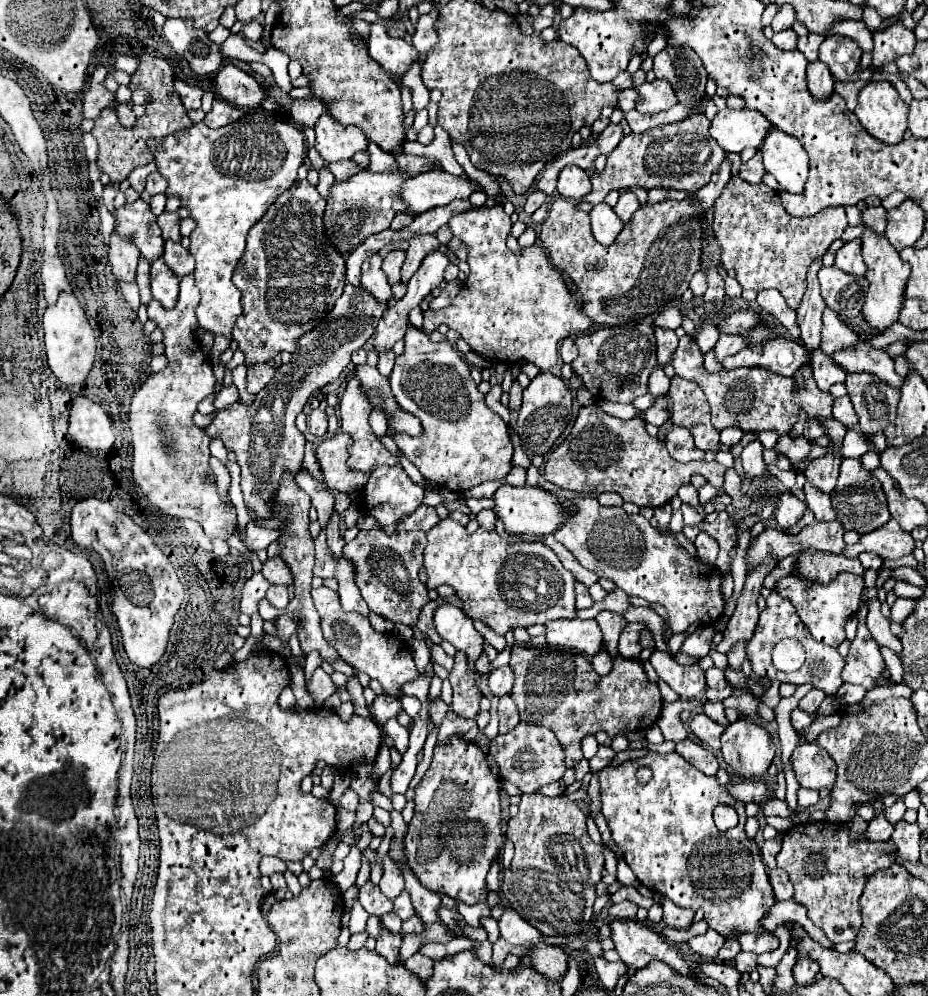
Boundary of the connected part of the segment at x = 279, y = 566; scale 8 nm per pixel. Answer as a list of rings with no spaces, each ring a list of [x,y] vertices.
[[[273,556],[263,564],[263,576],[271,582],[271,584],[291,584],[293,576],[289,566],[283,562],[281,556]]]

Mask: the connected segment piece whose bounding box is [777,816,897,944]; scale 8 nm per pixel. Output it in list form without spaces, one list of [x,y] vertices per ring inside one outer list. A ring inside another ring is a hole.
[[[855,816],[853,824],[841,824],[841,828],[837,828],[837,824],[825,824],[825,820],[815,822],[815,824],[805,824],[801,834],[787,834],[783,838],[783,848],[777,854],[777,866],[787,870],[789,878],[793,882],[793,888],[795,888],[793,900],[807,908],[809,920],[817,928],[821,928],[833,944],[855,940],[855,936],[861,928],[859,898],[861,898],[861,892],[865,888],[865,880],[875,870],[889,868],[889,864],[893,864],[895,856],[897,856],[897,850],[893,848],[891,840],[869,842],[869,840],[865,840],[865,830],[867,830],[867,822],[861,816]],[[855,836],[859,838],[859,842],[853,842]]]

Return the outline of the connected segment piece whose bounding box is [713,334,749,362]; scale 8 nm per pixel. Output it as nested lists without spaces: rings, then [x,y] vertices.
[[[721,334],[719,342],[717,342],[717,346],[715,346],[713,350],[715,350],[715,354],[717,354],[717,360],[721,362],[725,356],[737,354],[739,350],[747,348],[747,344],[749,344],[749,342],[747,342],[745,336],[741,336],[741,334]]]

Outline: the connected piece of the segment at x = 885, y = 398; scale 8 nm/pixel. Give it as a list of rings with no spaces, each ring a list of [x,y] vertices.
[[[867,372],[847,374],[847,396],[859,416],[861,432],[879,432],[893,422],[899,388],[889,386]]]

